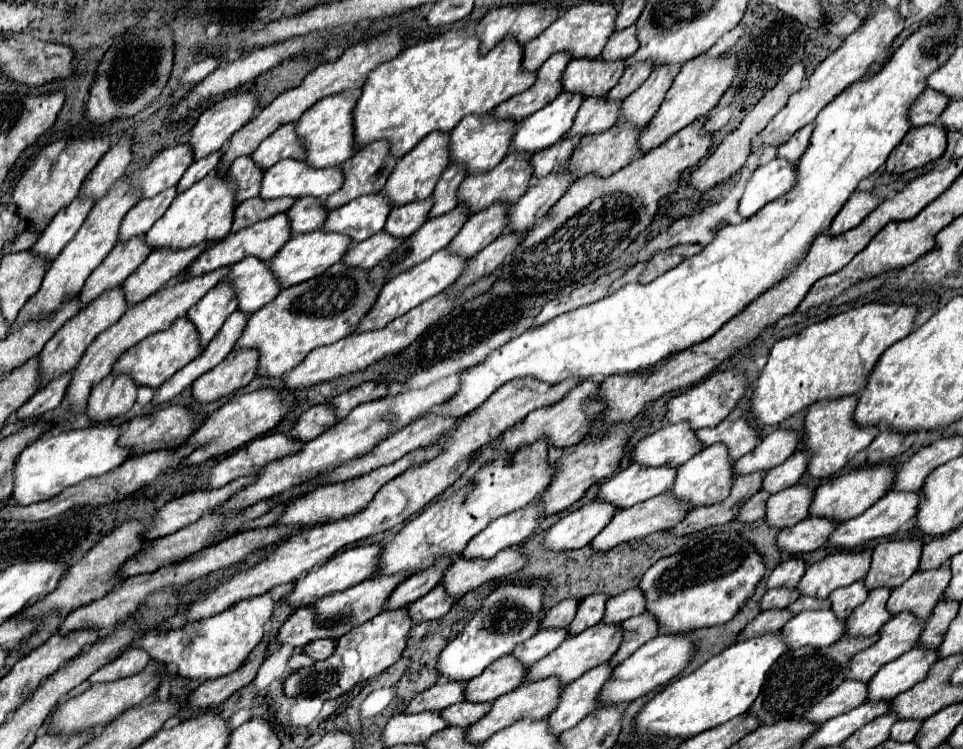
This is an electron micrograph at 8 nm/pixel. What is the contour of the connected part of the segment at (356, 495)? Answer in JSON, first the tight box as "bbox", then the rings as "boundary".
{"bbox":[280,445,442,527],"boundary":[[[432,445],[432,447],[422,447],[420,451],[412,451],[408,455],[404,455],[402,459],[398,459],[396,463],[390,463],[390,465],[384,465],[384,467],[378,467],[376,471],[370,471],[366,475],[360,475],[356,479],[348,479],[346,483],[332,483],[332,485],[322,485],[322,487],[316,487],[312,489],[310,493],[298,497],[296,501],[292,501],[288,505],[288,509],[284,511],[280,523],[284,525],[302,525],[302,527],[312,527],[316,523],[326,523],[326,521],[338,521],[342,517],[348,517],[348,515],[354,515],[358,511],[362,511],[372,499],[374,495],[378,493],[378,489],[382,485],[386,485],[390,479],[402,475],[404,471],[412,469],[412,467],[420,467],[424,463],[428,463],[430,459],[434,459],[438,453],[442,451],[440,445]]]}

